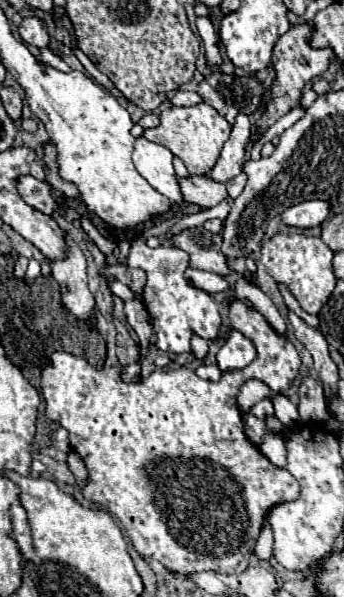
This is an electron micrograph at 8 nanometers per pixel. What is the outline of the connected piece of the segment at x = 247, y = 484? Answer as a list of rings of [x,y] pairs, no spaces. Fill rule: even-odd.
[[[235,300],[231,304],[231,312],[229,312],[231,324],[235,330],[239,330],[241,334],[245,334],[247,338],[251,338],[255,342],[257,348],[257,358],[243,370],[239,372],[225,372],[221,376],[219,382],[209,382],[209,380],[201,380],[193,370],[189,368],[175,368],[175,370],[161,370],[157,368],[155,372],[151,372],[147,378],[139,378],[137,382],[125,382],[121,378],[121,368],[103,368],[97,370],[95,366],[91,366],[85,358],[77,358],[71,356],[67,352],[53,352],[51,356],[51,366],[47,366],[43,370],[43,378],[41,378],[41,390],[43,390],[43,398],[45,398],[45,414],[47,418],[51,418],[53,422],[57,422],[59,426],[63,426],[69,432],[69,442],[71,448],[83,458],[87,472],[89,472],[89,480],[87,484],[81,488],[83,496],[87,500],[91,500],[93,504],[105,508],[109,514],[113,514],[115,518],[121,520],[121,524],[125,526],[127,536],[133,542],[133,548],[139,552],[139,556],[149,556],[159,560],[165,568],[169,568],[171,572],[177,574],[193,574],[193,572],[203,572],[203,570],[213,570],[213,572],[221,572],[221,574],[239,574],[249,566],[249,560],[253,556],[255,550],[255,542],[259,538],[259,530],[263,526],[263,518],[265,514],[279,502],[287,502],[287,500],[295,500],[299,496],[299,484],[297,480],[285,470],[285,468],[277,468],[273,466],[243,434],[243,418],[241,418],[241,410],[235,404],[235,396],[239,392],[239,388],[249,379],[261,380],[265,382],[273,392],[285,392],[293,378],[297,376],[297,370],[301,366],[299,354],[295,350],[295,346],[285,338],[279,336],[279,332],[275,332],[269,322],[253,308],[247,308],[241,300]]]

